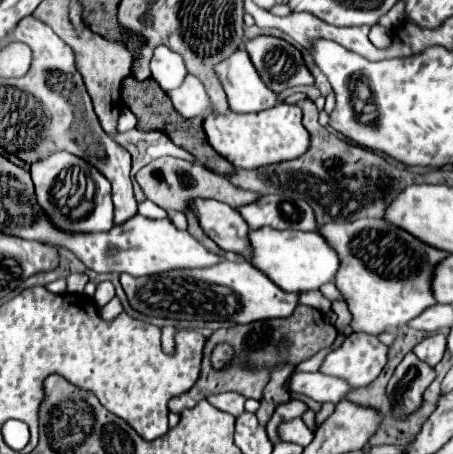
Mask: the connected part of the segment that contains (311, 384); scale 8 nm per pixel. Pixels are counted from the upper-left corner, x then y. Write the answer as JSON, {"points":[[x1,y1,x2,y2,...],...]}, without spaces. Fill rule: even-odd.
{"points":[[296,372,290,378,288,386,290,386,290,392,312,398,320,404,324,404,324,402,336,404,352,390,352,386,346,380,340,380,334,376,324,376,322,372,312,372,312,374,310,372]]}

